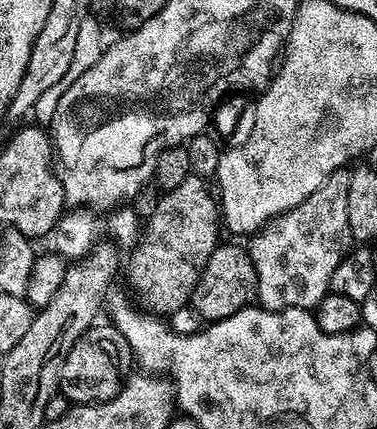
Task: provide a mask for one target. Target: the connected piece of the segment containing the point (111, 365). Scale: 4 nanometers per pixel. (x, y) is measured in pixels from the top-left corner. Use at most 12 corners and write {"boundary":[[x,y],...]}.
{"boundary":[[94,325],[57,374],[70,404],[106,403],[123,386],[129,346]]}

